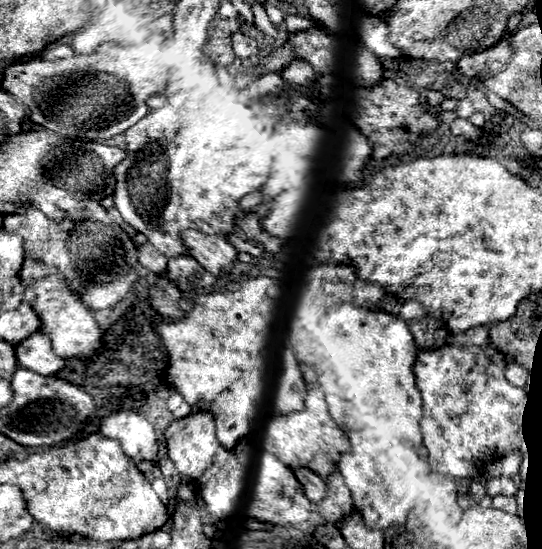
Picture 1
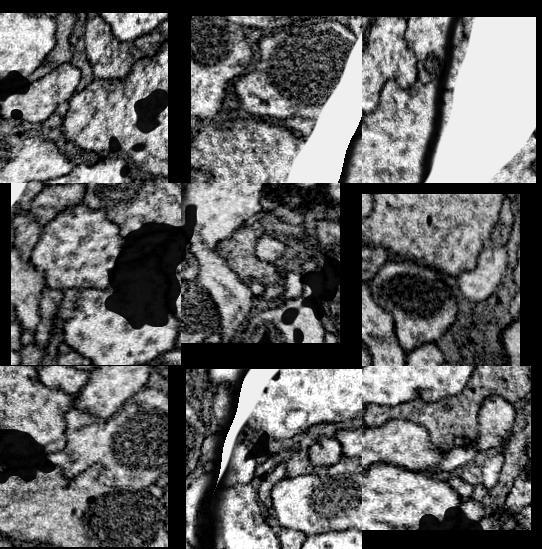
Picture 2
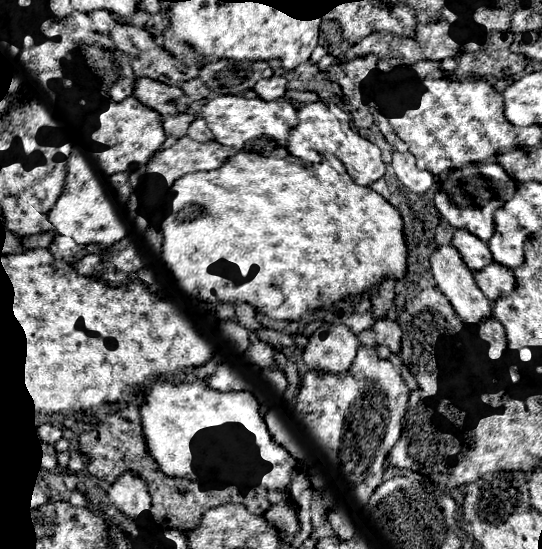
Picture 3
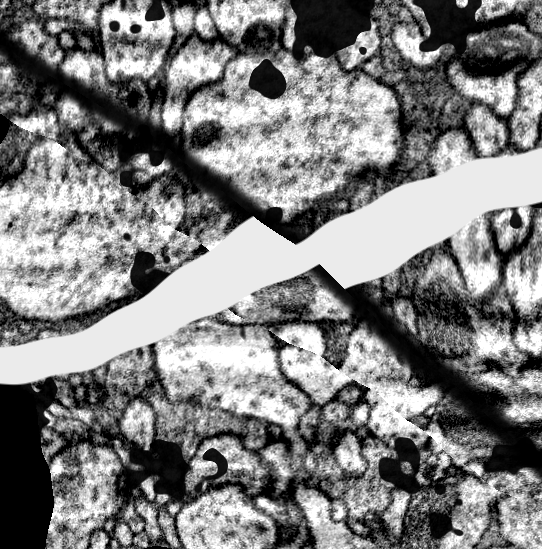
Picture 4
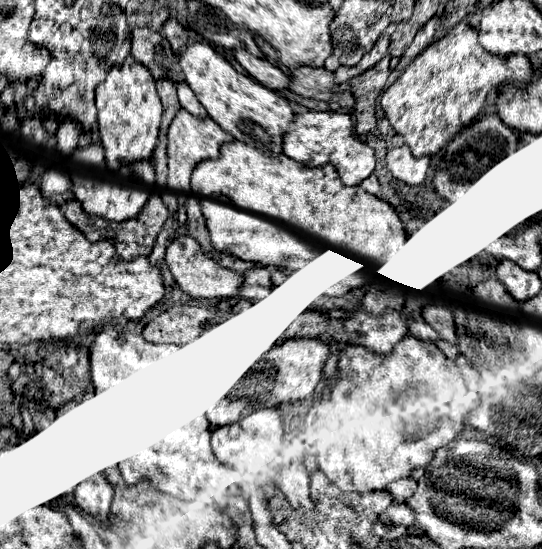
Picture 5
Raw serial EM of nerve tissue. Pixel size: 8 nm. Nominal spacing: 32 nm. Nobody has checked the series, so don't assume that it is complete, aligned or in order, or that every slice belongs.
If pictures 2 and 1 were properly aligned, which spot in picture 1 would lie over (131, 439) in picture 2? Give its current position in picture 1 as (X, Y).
(82, 250)

